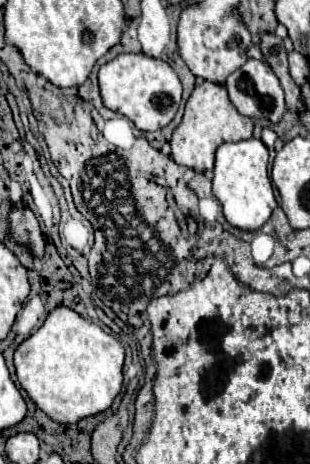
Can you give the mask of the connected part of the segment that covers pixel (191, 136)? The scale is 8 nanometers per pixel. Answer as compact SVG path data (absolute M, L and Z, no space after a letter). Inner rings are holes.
M204 82L196 86L186 102L184 108L184 118L174 130L170 138L172 146L172 158L176 164L188 166L192 170L204 172L214 168L214 152L220 144L224 142L234 142L234 140L244 140L252 136L254 122L246 116L242 116L232 102L228 100L228 92L224 86L214 84L214 82Z

